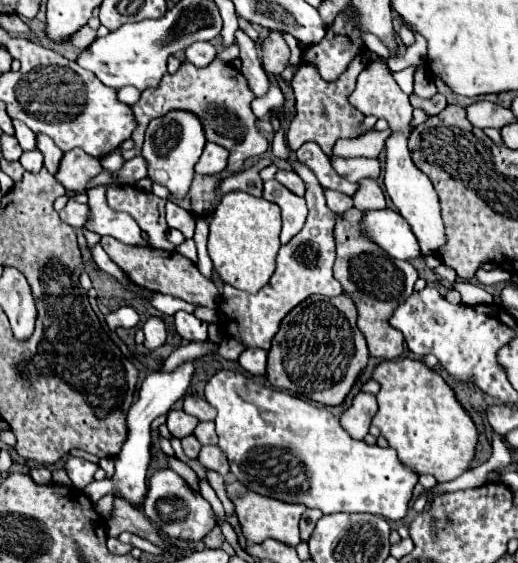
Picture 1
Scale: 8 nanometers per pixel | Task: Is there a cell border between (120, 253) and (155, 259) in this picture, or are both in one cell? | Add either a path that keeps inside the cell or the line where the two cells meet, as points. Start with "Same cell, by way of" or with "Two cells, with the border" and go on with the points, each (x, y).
Same cell, by way of (138, 259)

